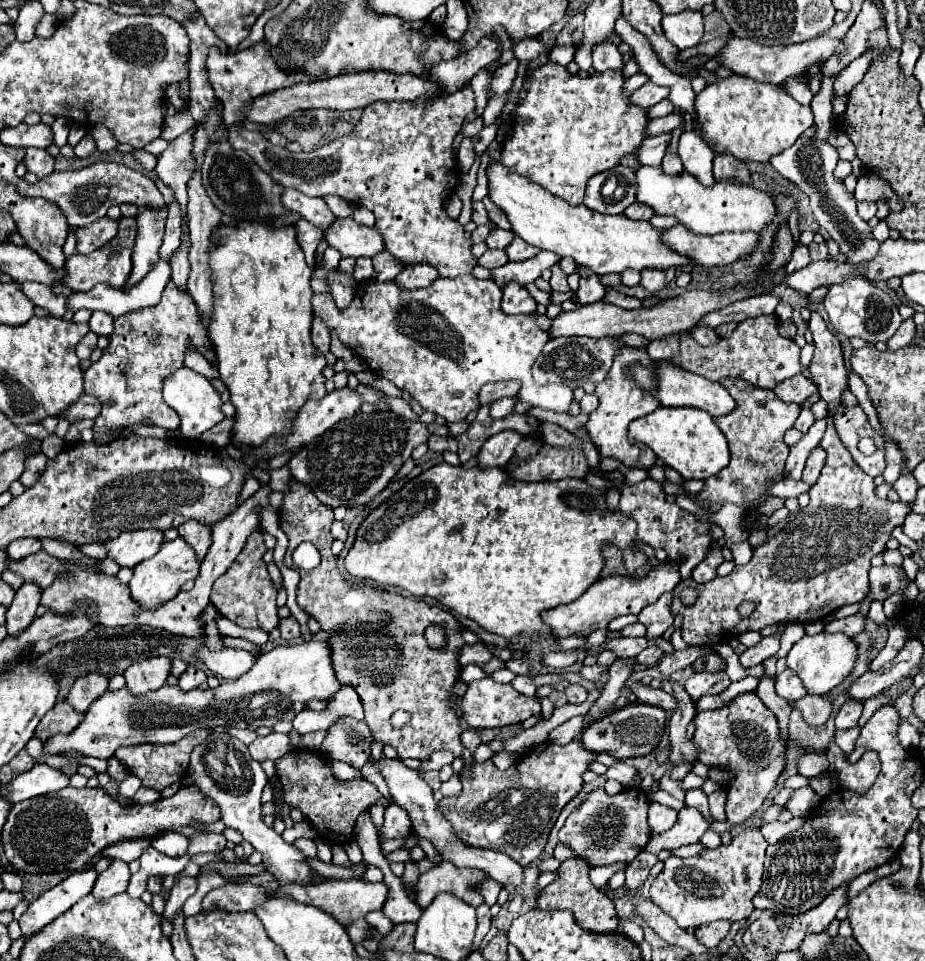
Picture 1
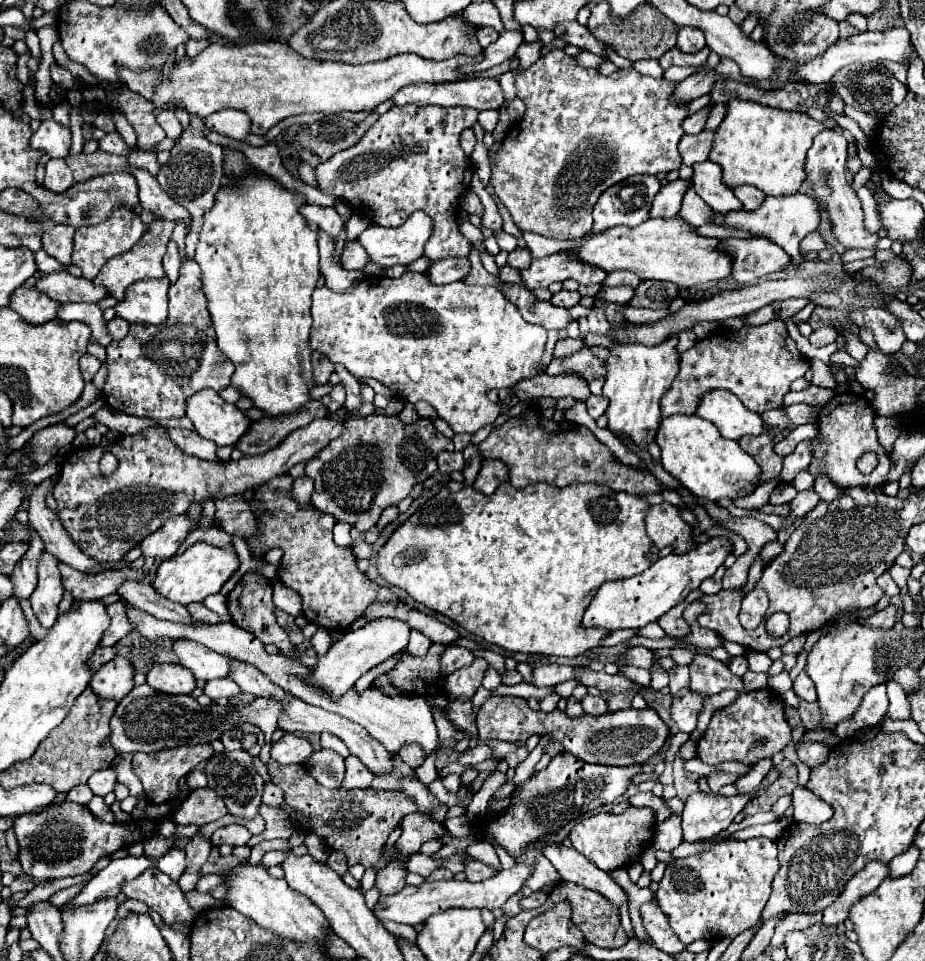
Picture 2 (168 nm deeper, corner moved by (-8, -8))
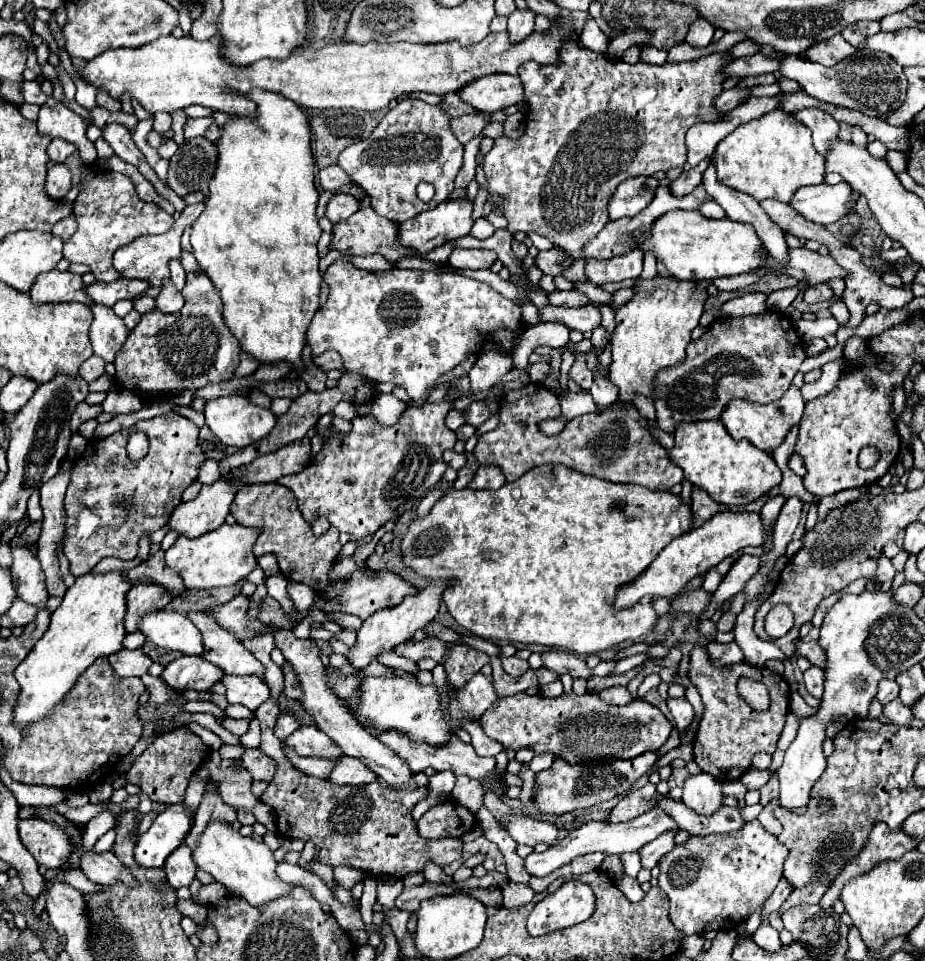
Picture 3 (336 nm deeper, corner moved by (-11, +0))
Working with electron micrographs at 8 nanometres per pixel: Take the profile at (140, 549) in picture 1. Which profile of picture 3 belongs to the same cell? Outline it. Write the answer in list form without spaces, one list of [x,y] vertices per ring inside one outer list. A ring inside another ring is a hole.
[[[221,480],[203,486],[195,500],[181,502],[169,518],[169,528],[187,538],[199,538],[205,532],[217,530],[229,512],[229,506],[239,490],[235,480]]]

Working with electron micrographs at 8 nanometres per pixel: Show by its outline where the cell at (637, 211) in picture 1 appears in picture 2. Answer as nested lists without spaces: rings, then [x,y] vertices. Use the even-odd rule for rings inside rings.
[[[674,180],[660,188],[650,208],[650,218],[674,218],[680,212],[684,188],[688,188],[688,180]]]

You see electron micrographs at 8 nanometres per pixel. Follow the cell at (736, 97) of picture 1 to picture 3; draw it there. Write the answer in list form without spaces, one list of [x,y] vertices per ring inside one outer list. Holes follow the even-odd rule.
[[[783,110],[739,126],[717,144],[713,162],[721,184],[745,192],[759,202],[773,198],[789,204],[801,186],[821,184],[825,178],[825,156],[815,150],[811,130]]]

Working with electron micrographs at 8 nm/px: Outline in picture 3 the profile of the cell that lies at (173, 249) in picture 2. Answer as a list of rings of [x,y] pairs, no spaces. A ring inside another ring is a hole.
[[[179,260],[171,262],[169,268],[171,268],[171,282],[181,290],[185,286],[185,276],[187,276],[185,270],[183,270],[183,266],[181,266],[181,262]]]

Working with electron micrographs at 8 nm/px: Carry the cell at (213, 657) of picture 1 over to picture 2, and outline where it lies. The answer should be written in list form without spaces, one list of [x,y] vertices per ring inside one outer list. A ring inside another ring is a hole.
[[[180,640],[174,642],[174,652],[180,658],[180,664],[188,668],[196,680],[214,680],[214,678],[228,678],[230,676],[230,658],[204,648],[202,644]]]

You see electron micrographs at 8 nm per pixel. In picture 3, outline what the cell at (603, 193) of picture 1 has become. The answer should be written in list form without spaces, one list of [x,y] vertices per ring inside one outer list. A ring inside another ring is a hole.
[[[637,176],[619,184],[617,192],[609,200],[609,218],[619,220],[639,214],[655,196],[659,182],[651,176]]]

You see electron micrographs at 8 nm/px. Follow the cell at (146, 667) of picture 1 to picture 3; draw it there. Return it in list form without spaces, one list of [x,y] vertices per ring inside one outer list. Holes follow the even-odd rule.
[[[181,656],[173,660],[161,674],[161,678],[175,690],[197,690],[207,692],[213,684],[221,682],[225,672],[203,660],[201,656]]]

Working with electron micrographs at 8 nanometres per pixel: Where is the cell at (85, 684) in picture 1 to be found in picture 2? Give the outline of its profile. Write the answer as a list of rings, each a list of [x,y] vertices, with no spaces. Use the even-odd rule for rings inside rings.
[[[114,658],[108,664],[104,664],[90,680],[90,688],[96,694],[98,700],[114,700],[120,702],[132,688],[134,670],[132,666],[122,658]]]

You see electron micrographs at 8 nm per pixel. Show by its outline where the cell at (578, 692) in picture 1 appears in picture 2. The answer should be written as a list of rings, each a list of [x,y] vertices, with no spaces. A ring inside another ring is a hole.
[[[584,696],[584,698],[582,698],[582,708],[584,708],[584,712],[590,714],[590,716],[600,716],[600,714],[606,712],[608,704],[606,704],[600,696]]]

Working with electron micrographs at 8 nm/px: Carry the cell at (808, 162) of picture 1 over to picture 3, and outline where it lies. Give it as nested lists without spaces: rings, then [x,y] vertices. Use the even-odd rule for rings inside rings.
[[[819,108],[797,110],[797,112],[793,112],[793,116],[813,132],[815,148],[821,154],[827,154],[827,148],[829,148],[827,140],[831,140],[839,134],[839,122],[831,114],[819,110]]]

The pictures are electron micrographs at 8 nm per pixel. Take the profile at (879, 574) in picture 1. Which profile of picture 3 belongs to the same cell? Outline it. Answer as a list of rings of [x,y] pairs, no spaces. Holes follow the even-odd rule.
[[[881,556],[881,558],[879,558],[877,572],[875,572],[875,580],[879,580],[879,582],[889,582],[889,580],[893,580],[893,576],[895,576],[895,568],[893,568],[891,560],[885,558],[885,556]]]

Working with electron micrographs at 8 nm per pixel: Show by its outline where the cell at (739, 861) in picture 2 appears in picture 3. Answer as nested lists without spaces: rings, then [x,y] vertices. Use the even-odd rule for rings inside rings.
[[[759,820],[747,822],[741,830],[729,834],[709,834],[709,836],[691,836],[685,844],[675,846],[669,854],[659,862],[659,888],[669,896],[669,918],[681,932],[703,934],[709,930],[723,928],[739,928],[757,906],[761,906],[767,896],[775,890],[775,884],[783,876],[783,862],[789,850],[777,840],[777,836],[765,832]]]

